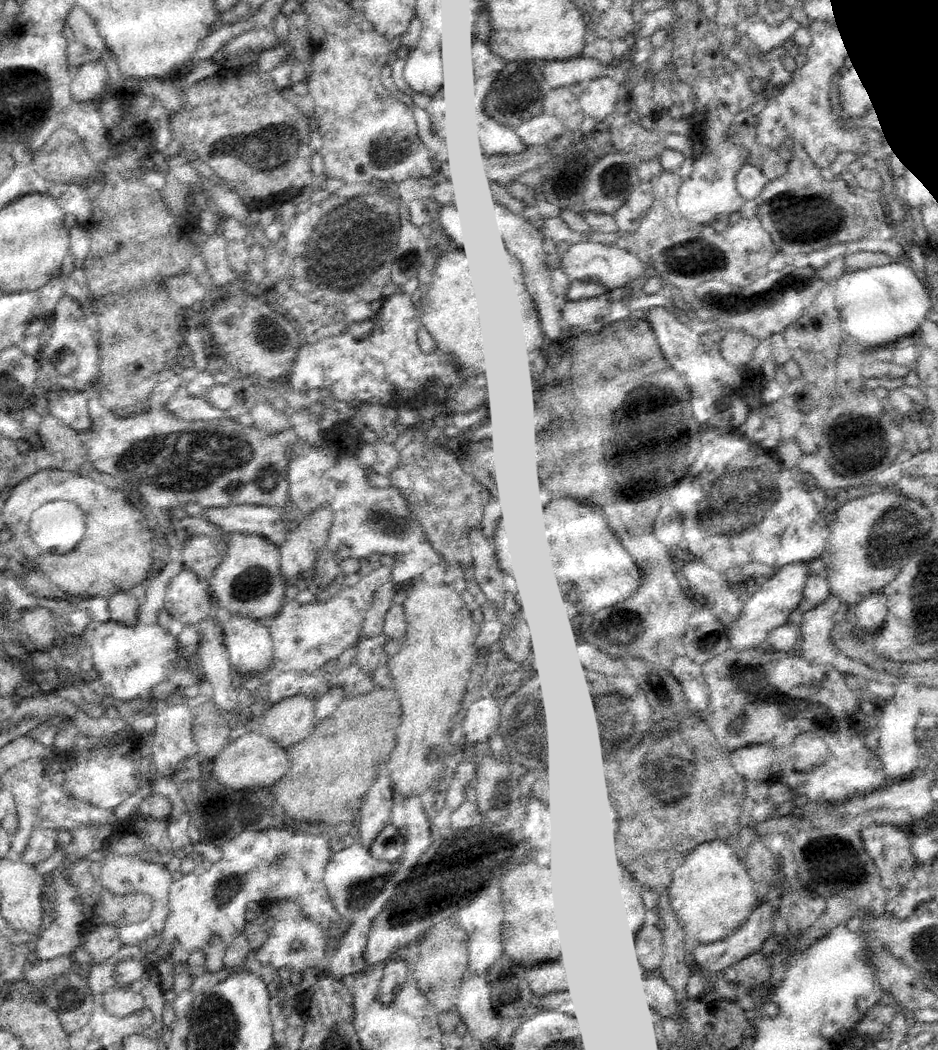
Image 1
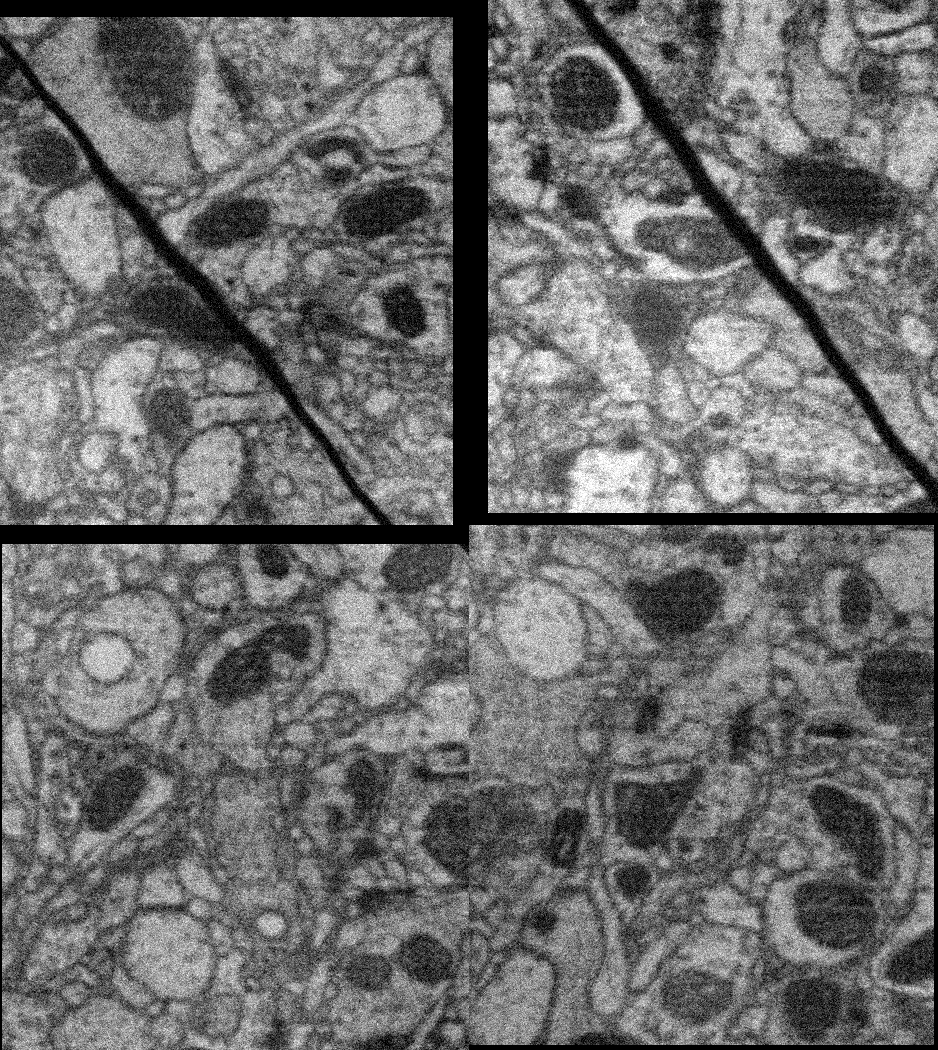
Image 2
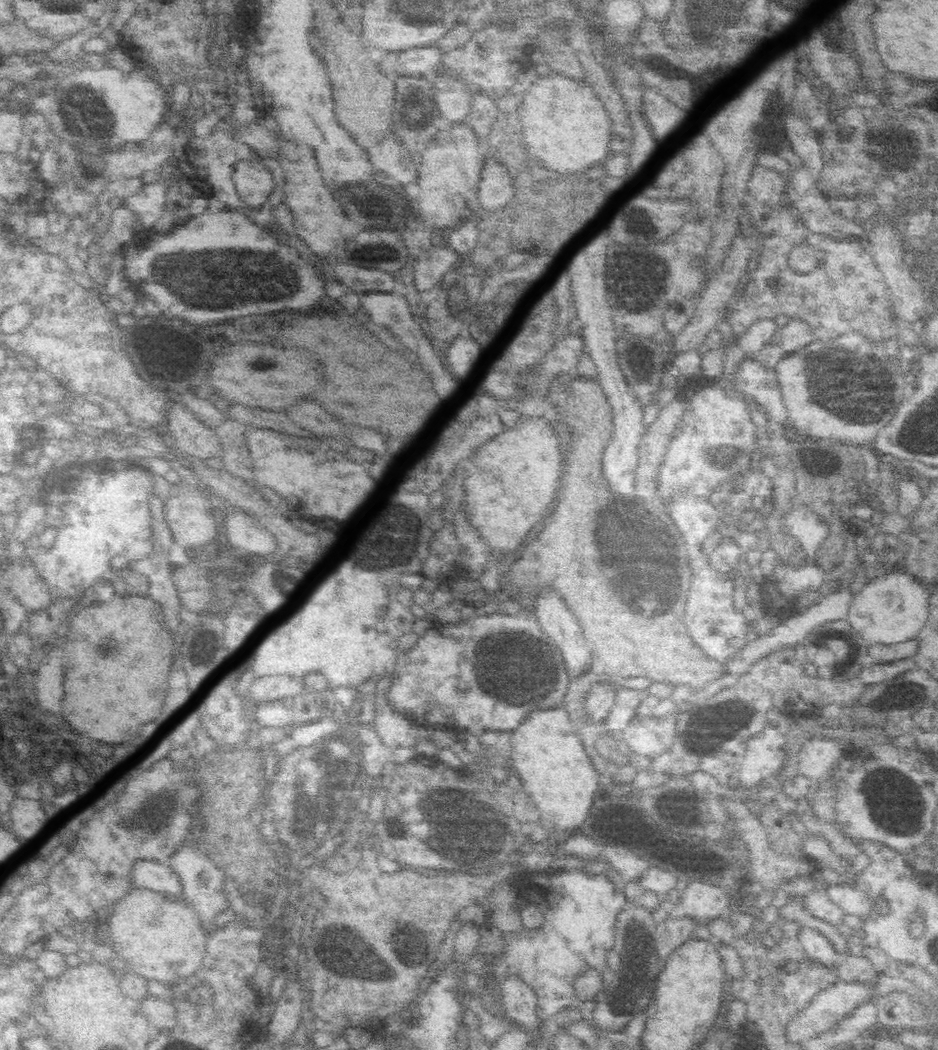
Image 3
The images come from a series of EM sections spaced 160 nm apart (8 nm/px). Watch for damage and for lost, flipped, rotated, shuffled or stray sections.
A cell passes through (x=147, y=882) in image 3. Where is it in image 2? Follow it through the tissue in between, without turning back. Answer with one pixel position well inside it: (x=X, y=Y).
(x=159, y=890)

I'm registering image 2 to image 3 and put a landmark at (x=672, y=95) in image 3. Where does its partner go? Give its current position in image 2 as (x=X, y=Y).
(x=640, y=595)

